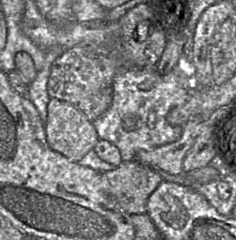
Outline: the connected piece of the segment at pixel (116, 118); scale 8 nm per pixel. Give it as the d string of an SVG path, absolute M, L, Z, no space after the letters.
M185 54L180 57L175 68L168 74L160 74L157 64L140 69L120 69L115 76L113 88L111 106L93 121L93 125L100 139L111 142L119 149L123 162L134 160L139 150L152 150L177 141L182 135L183 127L170 124L167 115L171 109L185 103L192 91L197 89L194 87L194 66Z

